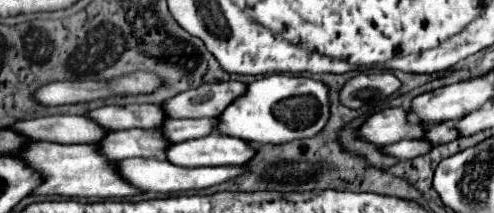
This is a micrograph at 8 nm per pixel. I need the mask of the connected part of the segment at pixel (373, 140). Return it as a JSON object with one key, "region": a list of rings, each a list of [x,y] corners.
{"region":[[[387,107],[379,113],[373,113],[357,131],[361,141],[367,141],[375,147],[397,143],[405,137],[417,139],[425,133],[425,127],[417,127],[403,107]]]}

